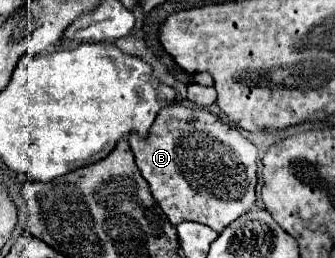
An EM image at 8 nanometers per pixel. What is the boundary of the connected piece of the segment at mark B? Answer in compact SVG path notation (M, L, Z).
M171 103L159 111L147 139L129 135L129 145L153 197L173 225L197 221L219 233L255 205L257 147L207 109Z

